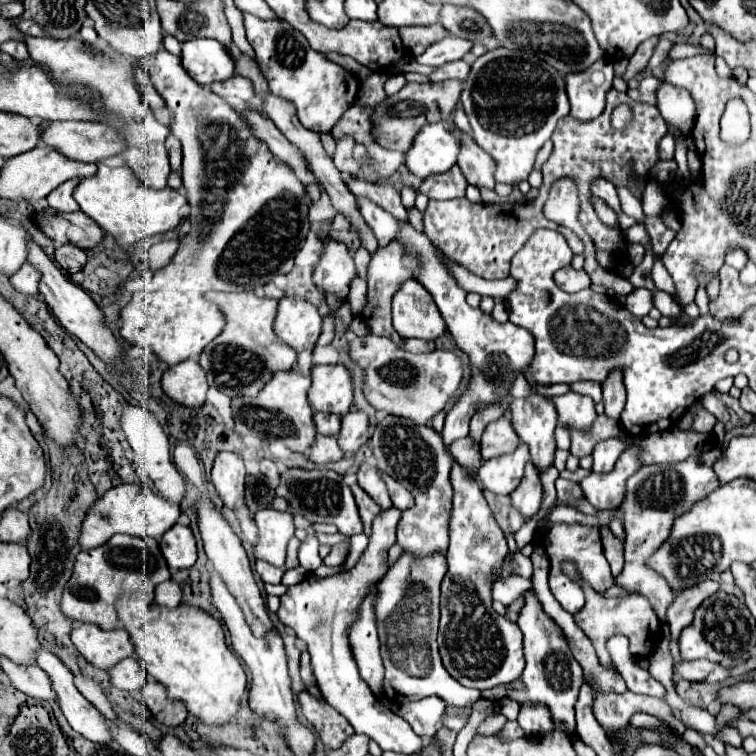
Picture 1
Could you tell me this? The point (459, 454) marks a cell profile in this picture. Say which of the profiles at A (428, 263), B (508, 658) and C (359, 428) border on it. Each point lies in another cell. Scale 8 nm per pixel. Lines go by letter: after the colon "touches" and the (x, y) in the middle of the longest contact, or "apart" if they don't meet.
A: touches (455, 440)
B: touches (464, 470)
C: apart

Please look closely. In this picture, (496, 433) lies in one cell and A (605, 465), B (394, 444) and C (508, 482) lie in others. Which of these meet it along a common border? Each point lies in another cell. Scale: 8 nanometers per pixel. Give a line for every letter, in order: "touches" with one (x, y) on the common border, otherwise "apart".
A: apart
B: apart
C: touches (503, 454)

